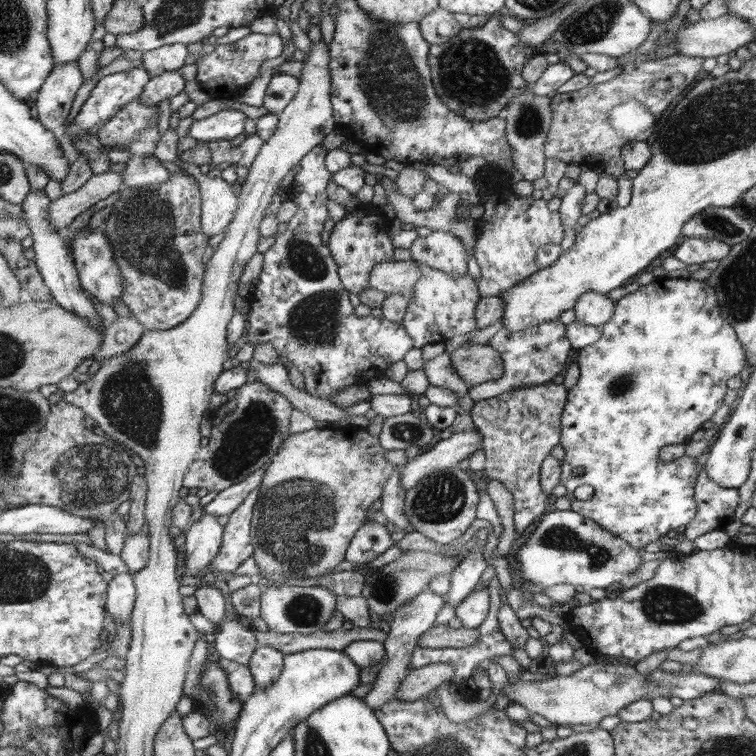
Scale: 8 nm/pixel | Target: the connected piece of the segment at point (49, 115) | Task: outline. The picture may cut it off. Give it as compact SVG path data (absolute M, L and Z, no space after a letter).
M74 61L54 66L52 73L46 78L45 85L37 91L38 120L59 140L70 164L77 159L78 148L70 140L64 123L70 116L70 109L82 84L84 77L78 69L78 62Z

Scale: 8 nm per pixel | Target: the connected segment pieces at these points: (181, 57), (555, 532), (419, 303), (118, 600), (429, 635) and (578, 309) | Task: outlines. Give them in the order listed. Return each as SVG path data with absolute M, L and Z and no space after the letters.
M182 43L162 46L148 52L144 52L142 67L148 71L151 77L164 74L164 72L178 71L186 65L188 48Z
M555 509L545 514L538 528L532 531L524 546L520 546L516 552L516 564L522 581L542 586L543 589L560 584L583 586L587 590L605 589L617 582L624 583L642 563L637 548L606 531L600 523L572 509Z
M417 261L417 269L421 277L413 288L413 298L408 299L402 327L414 339L414 346L422 348L425 344L446 342L454 336L472 333L477 329L474 318L481 293L476 281L468 274L453 276L442 270L430 268L427 264Z
M131 573L114 575L109 586L109 612L112 624L130 622L137 601L137 588Z
M434 624L419 638L418 644L424 648L466 648L476 644L478 639L478 629L450 628L447 624Z
M587 292L577 301L574 312L578 321L601 328L613 318L615 309L616 302L607 295Z

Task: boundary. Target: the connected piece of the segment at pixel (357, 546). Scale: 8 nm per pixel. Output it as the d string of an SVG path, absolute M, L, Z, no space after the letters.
M366 521L357 531L346 550L345 560L354 565L363 565L374 561L397 543L391 538L386 526L376 521Z

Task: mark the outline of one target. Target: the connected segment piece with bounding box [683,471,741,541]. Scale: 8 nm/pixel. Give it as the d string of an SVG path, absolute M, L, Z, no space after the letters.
M704 471L697 476L695 498L697 516L683 533L690 541L714 530L726 531L725 527L734 521L734 510L741 501L738 488L722 488Z

